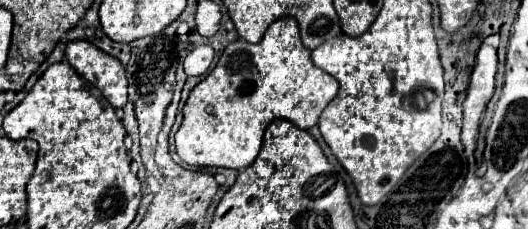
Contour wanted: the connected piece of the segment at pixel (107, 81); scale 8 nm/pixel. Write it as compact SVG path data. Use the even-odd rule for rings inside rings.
M73 40L65 48L67 62L97 86L113 108L123 108L127 102L127 78L125 68L117 58L105 54L87 40Z

